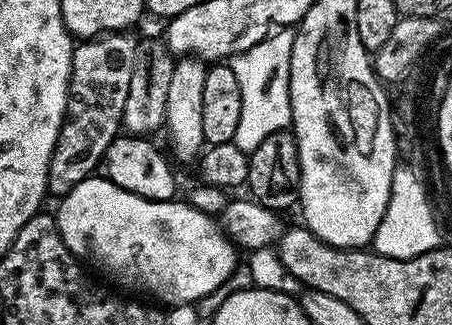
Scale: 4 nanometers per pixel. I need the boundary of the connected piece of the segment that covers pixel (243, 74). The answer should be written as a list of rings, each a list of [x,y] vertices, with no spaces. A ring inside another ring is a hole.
[[[283,27],[266,37],[256,47],[233,58],[236,79],[240,82],[242,114],[236,127],[233,143],[240,151],[250,154],[260,147],[268,135],[281,129],[290,129],[290,56],[295,30]]]

